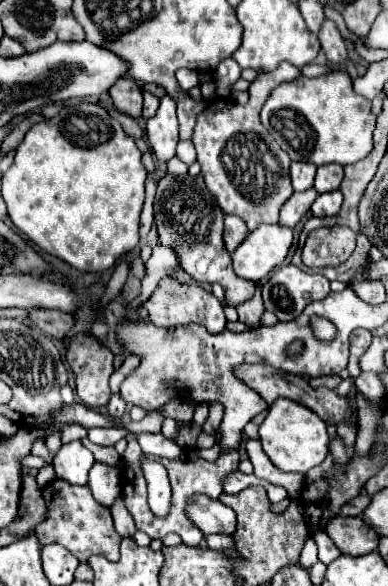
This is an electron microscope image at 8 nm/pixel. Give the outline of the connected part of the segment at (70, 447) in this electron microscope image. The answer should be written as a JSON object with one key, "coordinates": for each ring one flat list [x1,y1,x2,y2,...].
{"coordinates":[[69,442,61,446,61,450,55,454,51,466,55,468,57,478,67,480,71,484,87,484,87,474,93,466,95,458,91,450,87,450,81,442]]}

